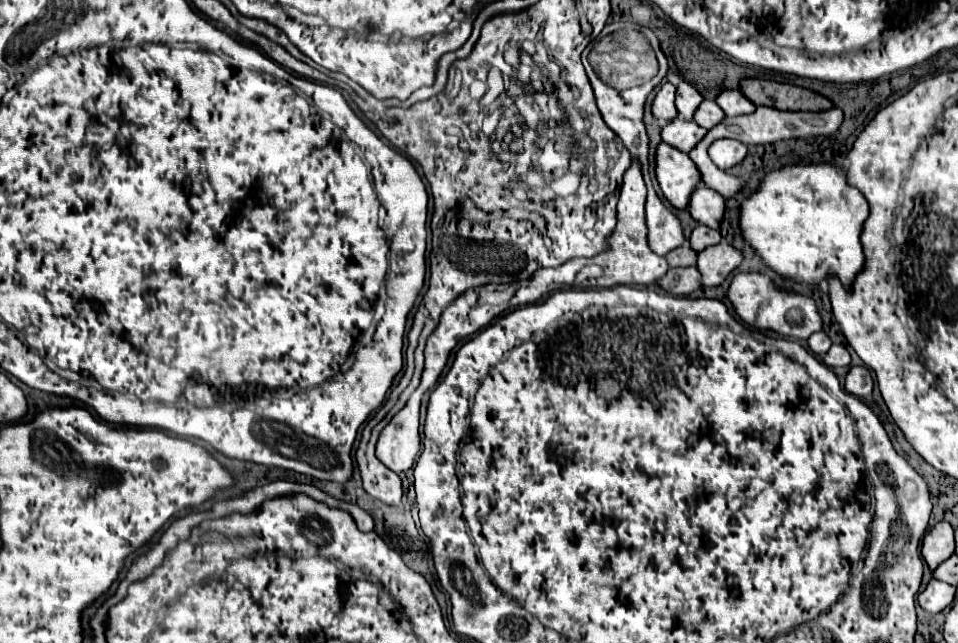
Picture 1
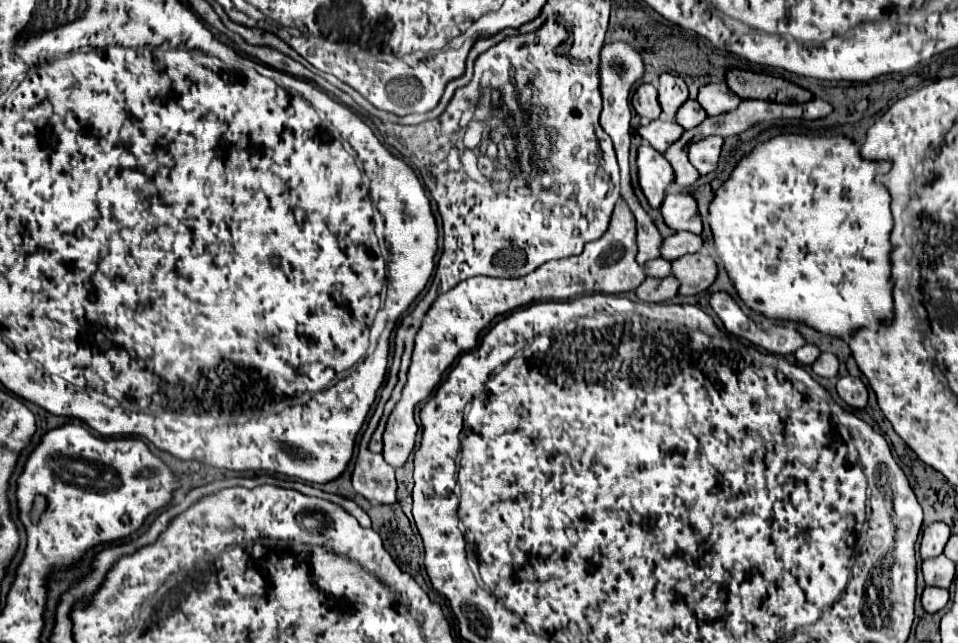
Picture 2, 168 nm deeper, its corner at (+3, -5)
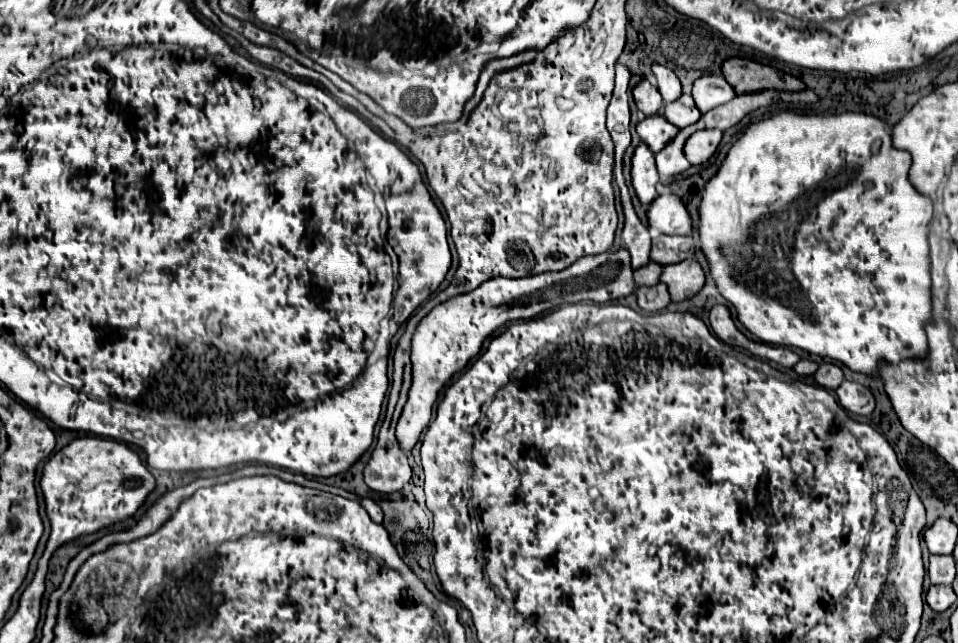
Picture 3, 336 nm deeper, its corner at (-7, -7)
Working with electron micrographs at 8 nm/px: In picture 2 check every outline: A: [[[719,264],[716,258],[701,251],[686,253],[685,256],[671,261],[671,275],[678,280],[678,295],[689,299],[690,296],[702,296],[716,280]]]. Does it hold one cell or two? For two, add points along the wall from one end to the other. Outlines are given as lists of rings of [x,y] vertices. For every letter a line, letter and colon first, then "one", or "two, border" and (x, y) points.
A: one

